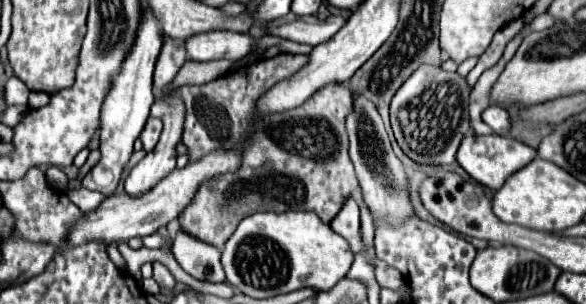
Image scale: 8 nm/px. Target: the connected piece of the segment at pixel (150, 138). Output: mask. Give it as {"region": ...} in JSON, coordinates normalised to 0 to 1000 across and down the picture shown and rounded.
{"region":[[[254,388],[251,395],[251,408],[247,408],[244,434],[241,434],[241,467],[244,467],[247,500],[265,487],[265,474],[268,474],[268,461],[275,447],[275,421],[278,421],[278,401],[271,388]]]}

